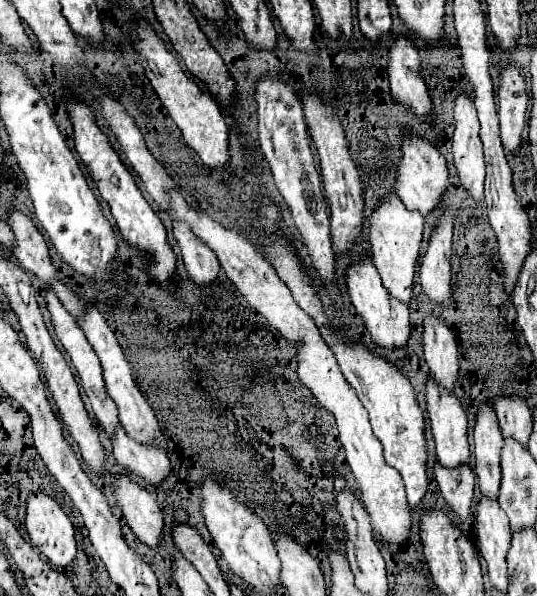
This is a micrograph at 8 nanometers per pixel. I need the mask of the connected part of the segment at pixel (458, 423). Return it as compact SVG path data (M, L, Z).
M429 378L429 382L427 382L427 412L429 412L429 420L431 420L433 440L435 440L435 444L437 444L437 460L439 460L439 464L441 464L443 468L459 468L459 466L469 464L469 456L471 456L471 452L469 452L469 438L467 438L467 416L465 416L465 412L463 412L463 408L461 408L461 402L457 400L457 396L455 396L453 392L449 392L449 390L445 390L445 388L437 388L437 384L431 382L431 378Z

